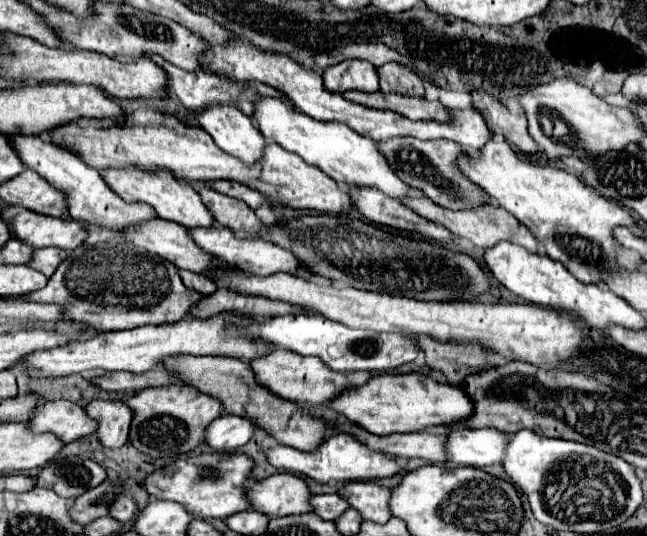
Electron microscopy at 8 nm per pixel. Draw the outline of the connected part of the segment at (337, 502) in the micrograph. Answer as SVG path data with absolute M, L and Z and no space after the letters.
M325 494L325 496L311 496L309 498L313 510L317 512L317 516L321 516L323 520L335 520L337 516L341 516L349 504L347 500L343 500L337 494Z

